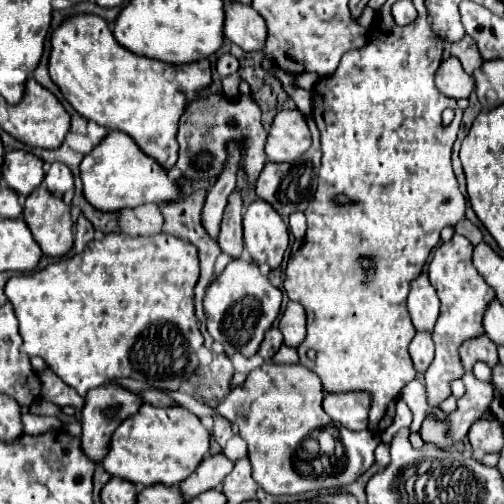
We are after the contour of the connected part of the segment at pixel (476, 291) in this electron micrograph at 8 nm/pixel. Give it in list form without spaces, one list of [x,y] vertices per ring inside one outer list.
[[[454,234],[452,240],[440,244],[432,256],[428,266],[430,284],[436,288],[438,298],[442,302],[438,322],[432,332],[432,340],[436,344],[436,356],[426,370],[426,388],[428,388],[428,402],[438,406],[444,398],[450,396],[450,380],[456,380],[464,374],[458,356],[458,344],[468,338],[476,338],[482,334],[482,316],[488,308],[488,302],[494,300],[492,288],[484,282],[484,278],[476,272],[472,264],[472,244],[460,234]]]

